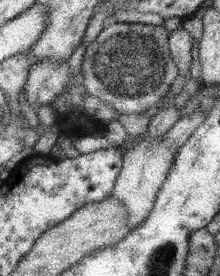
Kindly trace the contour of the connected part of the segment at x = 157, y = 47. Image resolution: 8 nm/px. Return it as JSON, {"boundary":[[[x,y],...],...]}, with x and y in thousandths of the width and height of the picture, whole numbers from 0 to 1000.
{"boundary":[[[536,80],[468,98],[391,163],[368,225],[373,304],[400,344],[495,370],[545,417],[627,417],[668,402],[755,344],[805,275],[764,181],[764,127],[755,87]]]}

